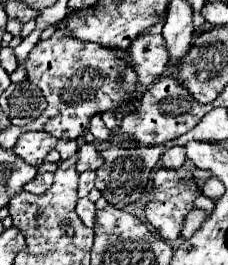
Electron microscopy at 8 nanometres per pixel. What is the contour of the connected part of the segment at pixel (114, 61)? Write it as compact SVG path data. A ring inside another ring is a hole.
M60 30L30 50L26 72L28 80L40 86L48 108L34 122L22 128L24 132L42 130L56 138L74 140L88 130L88 122L94 114L106 110L118 112L126 102L136 104L138 76L124 58L116 58L114 50L100 44L68 38L68 34L60 34Z

